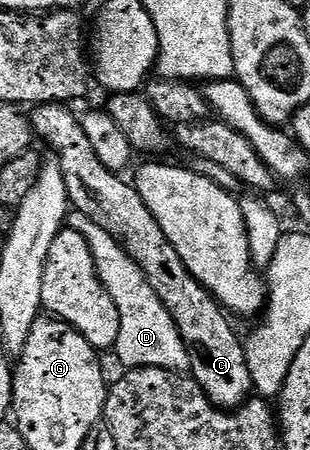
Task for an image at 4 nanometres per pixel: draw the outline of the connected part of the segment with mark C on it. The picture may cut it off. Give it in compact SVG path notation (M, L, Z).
M46 102L31 111L32 129L52 145L55 161L60 163L66 180L71 209L85 214L105 227L109 234L124 247L140 265L148 277L156 295L176 321L180 335L194 351L190 370L204 390L221 410L233 411L244 405L253 393L250 368L246 364L246 352L242 338L236 335L229 317L216 297L196 279L162 230L154 212L146 206L146 200L137 192L131 181L123 182L119 173L110 171L99 159L99 152L84 131L84 123L67 105Z

